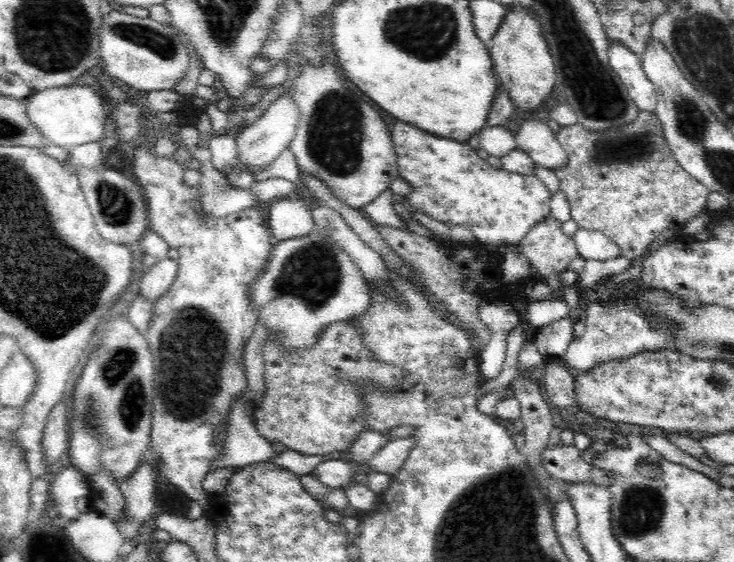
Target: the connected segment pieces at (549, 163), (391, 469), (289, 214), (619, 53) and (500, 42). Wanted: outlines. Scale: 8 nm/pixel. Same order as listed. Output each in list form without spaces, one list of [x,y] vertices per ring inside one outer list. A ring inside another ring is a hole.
[[[533,117],[521,121],[515,140],[536,165],[552,171],[568,167],[566,151],[546,122]]]
[[[414,436],[390,440],[367,461],[372,470],[395,477],[415,446]]]
[[[295,196],[280,199],[270,206],[269,233],[278,239],[310,236],[314,230],[313,215],[308,203]]]
[[[608,38],[608,60],[627,87],[630,98],[642,112],[655,112],[657,92],[641,65],[641,57],[622,42],[612,43]]]
[[[519,4],[508,6],[502,24],[489,46],[489,53],[499,84],[505,88],[517,108],[524,112],[536,112],[542,108],[558,80],[554,59],[547,40],[544,40],[537,16]]]

